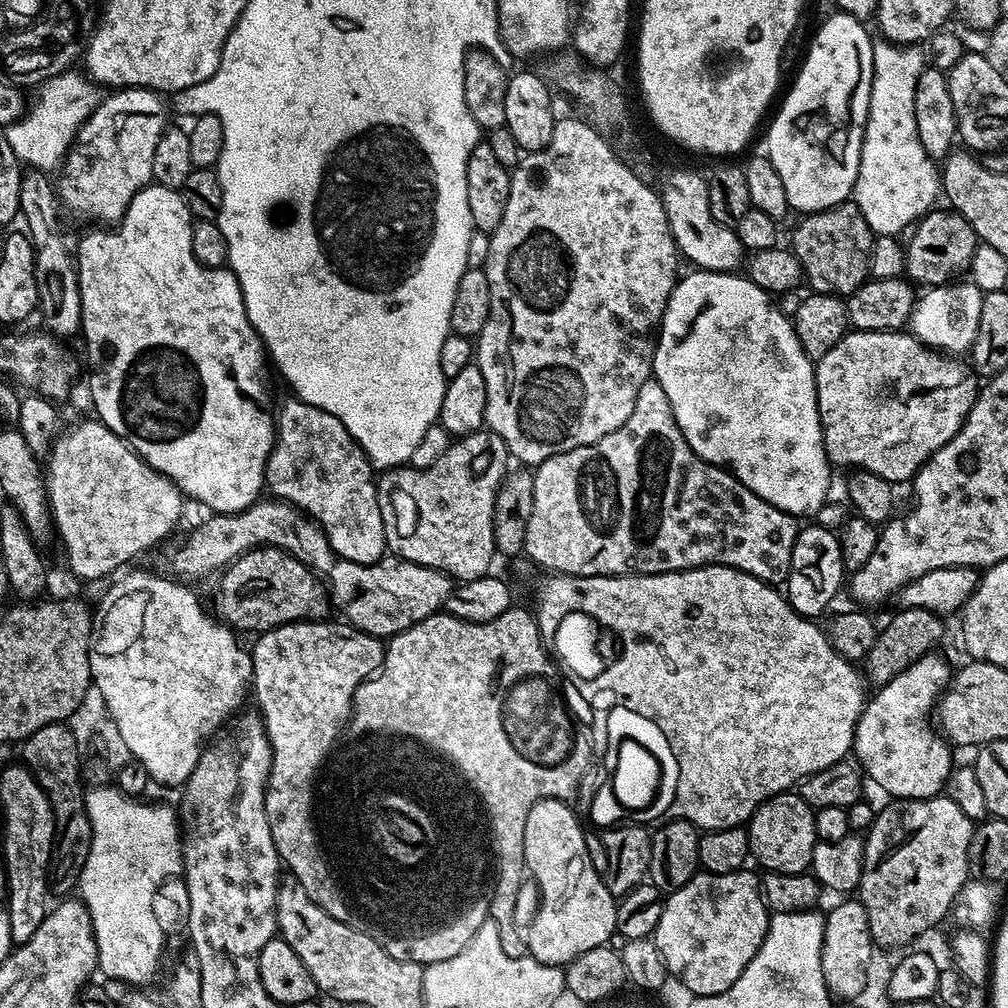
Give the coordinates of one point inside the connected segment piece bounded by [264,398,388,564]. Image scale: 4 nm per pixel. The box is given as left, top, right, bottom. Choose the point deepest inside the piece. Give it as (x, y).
(317, 465)

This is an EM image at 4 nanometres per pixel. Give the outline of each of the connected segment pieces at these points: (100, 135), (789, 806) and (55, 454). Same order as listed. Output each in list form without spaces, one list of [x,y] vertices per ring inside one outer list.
[[[122,88],[105,95],[88,121],[76,129],[76,139],[64,158],[58,200],[65,209],[88,220],[101,220],[104,226],[123,218],[134,194],[153,183],[154,146],[170,124],[164,100],[151,88]]]
[[[789,790],[772,796],[765,804],[760,805],[757,812],[748,821],[748,851],[753,861],[761,864],[761,869],[782,874],[807,873],[812,863],[812,851],[816,845],[816,831],[814,830],[814,810],[800,797],[799,791]]]
[[[91,418],[91,419],[92,420],[84,420],[81,422],[81,424],[74,425],[73,428],[68,428],[66,430],[64,428],[63,431],[61,431],[59,435],[57,435],[55,439],[51,441],[50,451],[47,453],[47,456],[49,455],[48,464],[46,460],[46,487],[48,490],[48,507],[52,513],[52,523],[54,525],[54,532],[55,532],[55,535],[57,534],[60,535],[60,544],[62,547],[64,547],[64,556],[66,559],[68,559],[69,570],[72,571],[74,575],[81,576],[82,578],[81,581],[84,581],[84,582],[111,577],[113,575],[113,573],[111,574],[111,572],[114,571],[115,568],[121,567],[120,569],[123,569],[125,566],[128,566],[128,565],[123,566],[123,564],[130,563],[131,560],[135,558],[135,556],[142,555],[143,552],[147,550],[147,548],[152,548],[155,546],[156,543],[159,542],[159,540],[166,539],[167,536],[171,534],[172,527],[174,527],[175,524],[179,522],[180,515],[182,515],[184,512],[184,504],[186,505],[185,497],[182,495],[180,489],[177,488],[176,483],[174,483],[174,481],[172,481],[170,478],[166,478],[163,474],[161,474],[161,472],[156,472],[155,470],[153,470],[153,468],[151,468],[150,465],[146,463],[141,458],[141,456],[135,450],[133,450],[133,448],[130,445],[128,445],[128,443],[126,443],[124,439],[122,439],[121,436],[111,432],[109,428],[105,426],[105,424],[100,423],[99,419],[96,419],[96,418]]]

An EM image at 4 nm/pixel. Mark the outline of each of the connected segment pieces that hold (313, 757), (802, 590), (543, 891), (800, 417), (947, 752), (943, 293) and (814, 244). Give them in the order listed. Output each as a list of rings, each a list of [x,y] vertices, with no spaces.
[[[331,619],[323,620],[298,620],[294,624],[283,624],[277,628],[270,629],[269,632],[261,632],[255,637],[256,645],[251,645],[252,654],[252,684],[254,692],[256,688],[256,704],[258,714],[264,719],[264,733],[268,735],[268,741],[272,747],[272,765],[270,766],[270,774],[268,775],[268,785],[264,791],[264,805],[266,806],[266,818],[270,822],[270,838],[274,838],[274,846],[280,855],[281,865],[300,883],[302,890],[306,890],[306,894],[314,902],[318,904],[326,912],[336,919],[344,916],[344,911],[340,906],[340,902],[335,898],[330,890],[329,884],[326,882],[326,874],[323,873],[324,866],[320,865],[317,851],[320,848],[319,837],[316,835],[316,827],[314,825],[314,809],[312,806],[312,786],[316,778],[317,772],[320,770],[328,753],[332,750],[332,745],[336,743],[339,735],[344,730],[349,716],[352,714],[352,699],[358,690],[358,686],[363,680],[369,679],[379,669],[380,664],[384,660],[385,645],[381,643],[377,637],[366,634],[362,630],[352,627],[347,622],[339,622],[340,624],[331,624]]]
[[[815,522],[809,524],[809,528],[801,527],[796,533],[792,565],[786,581],[786,599],[801,616],[816,618],[839,594],[840,583],[846,580],[846,569],[842,562],[839,535],[833,529],[822,528]]]
[[[543,800],[530,810],[526,818],[524,835],[524,867],[527,875],[536,881],[540,891],[540,905],[534,920],[526,928],[526,952],[539,964],[549,964],[552,968],[567,966],[574,962],[586,950],[603,948],[616,931],[617,897],[610,894],[604,884],[601,869],[592,861],[588,853],[588,840],[584,837],[584,828],[580,820],[568,809],[563,800]]]
[[[692,270],[689,273],[689,276],[681,275],[677,279],[674,290],[670,294],[664,317],[660,320],[656,337],[656,353],[652,363],[652,376],[662,386],[662,391],[666,394],[666,402],[670,402],[670,410],[674,410],[674,422],[678,422],[678,430],[682,430],[690,450],[694,450],[698,458],[719,468],[727,468],[732,475],[739,478],[742,486],[758,494],[758,498],[770,502],[770,506],[797,518],[815,517],[822,505],[829,503],[828,487],[832,484],[831,470],[833,469],[830,467],[830,461],[824,449],[824,435],[816,397],[816,370],[812,357],[806,354],[806,350],[798,342],[791,319],[787,315],[784,317],[783,310],[772,301],[775,299],[748,279],[747,275],[703,270]]]
[[[936,655],[918,658],[902,674],[879,685],[876,697],[865,703],[856,723],[854,756],[863,775],[897,800],[925,800],[941,795],[954,767],[953,749],[930,719],[954,675],[947,662]]]
[[[949,282],[929,287],[912,308],[910,331],[923,344],[945,354],[971,353],[972,343],[978,334],[978,317],[982,314],[984,293],[971,282]]]
[[[845,202],[824,212],[805,215],[801,220],[804,221],[792,232],[790,247],[802,266],[806,284],[812,292],[847,298],[870,276],[868,263],[874,233],[866,218],[862,218],[862,210],[854,202]]]

